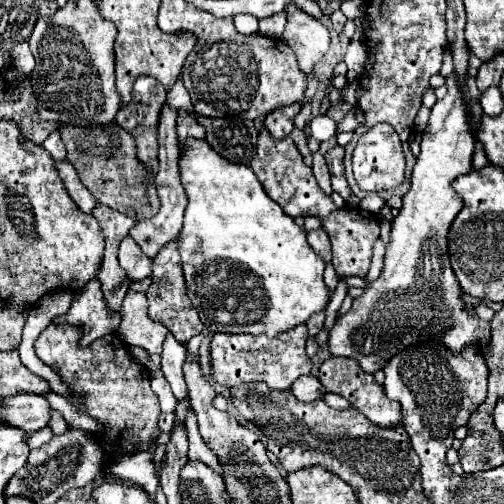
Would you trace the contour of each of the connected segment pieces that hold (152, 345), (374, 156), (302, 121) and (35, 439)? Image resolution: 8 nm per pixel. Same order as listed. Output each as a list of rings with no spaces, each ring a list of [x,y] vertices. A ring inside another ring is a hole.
[[[129,290],[121,306],[123,320],[119,336],[129,346],[141,346],[149,354],[161,354],[161,344],[169,330],[161,322],[151,320],[147,308],[147,296],[143,292]]]
[[[375,124],[371,130],[367,130],[353,152],[353,174],[361,190],[365,192],[381,192],[381,190],[393,190],[405,180],[405,154],[399,136],[395,134],[395,128],[389,124]]]
[[[311,102],[303,104],[301,112],[295,116],[295,128],[305,128],[309,124],[309,120],[313,118],[312,116],[312,106]]]
[[[47,425],[44,428],[29,434],[29,447],[35,449],[49,442],[54,436],[52,429]]]

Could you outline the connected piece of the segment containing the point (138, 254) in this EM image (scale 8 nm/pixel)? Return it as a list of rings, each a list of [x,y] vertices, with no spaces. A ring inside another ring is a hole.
[[[127,236],[119,244],[119,264],[133,282],[139,282],[139,280],[151,276],[153,260],[141,252],[141,248],[137,246],[137,242],[131,236]]]

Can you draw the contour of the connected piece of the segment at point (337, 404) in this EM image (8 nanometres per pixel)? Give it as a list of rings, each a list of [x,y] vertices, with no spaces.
[[[325,394],[323,400],[325,400],[331,408],[337,408],[337,410],[351,410],[351,408],[353,408],[353,405],[345,400],[345,398],[335,396],[335,394]]]

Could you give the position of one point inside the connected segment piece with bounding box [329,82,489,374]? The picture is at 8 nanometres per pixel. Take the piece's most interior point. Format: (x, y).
(417, 297)

